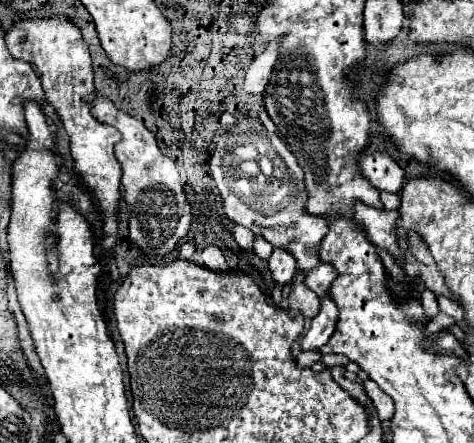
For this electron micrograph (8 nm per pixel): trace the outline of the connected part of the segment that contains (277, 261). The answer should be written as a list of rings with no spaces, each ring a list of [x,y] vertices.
[[[275,247],[271,257],[269,257],[269,269],[271,269],[273,281],[279,283],[279,285],[285,285],[297,273],[297,261],[295,261],[295,257],[287,249]]]

